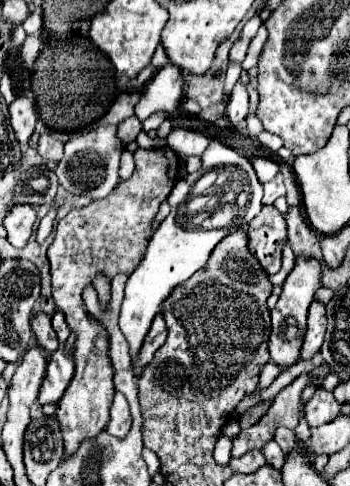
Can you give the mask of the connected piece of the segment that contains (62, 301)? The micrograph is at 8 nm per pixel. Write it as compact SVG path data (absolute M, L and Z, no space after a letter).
M138 148L134 152L134 160L136 160L136 170L134 170L132 178L118 182L118 186L114 188L114 192L110 192L110 196L88 204L84 210L82 208L72 210L66 218L62 218L56 226L56 238L54 238L52 246L48 248L50 274L52 274L52 296L54 296L56 308L64 312L70 330L76 334L76 342L74 342L74 350L72 350L74 364L76 364L74 376L72 376L70 386L66 388L62 400L58 400L58 404L56 404L56 418L60 422L62 436L64 436L64 456L74 454L78 444L84 438L96 436L98 432L104 430L104 426L108 422L110 400L114 396L114 368L112 368L110 356L108 356L110 334L102 322L98 322L94 316L86 314L82 292L86 286L92 286L92 280L98 274L104 274L108 280L112 280L116 274L130 276L130 272L134 272L134 268L140 264L142 256L146 254L144 250L146 250L148 238L152 234L152 222L158 212L158 206L168 198L168 194L172 192L172 188L178 180L178 156L172 150L170 150L170 158L168 158L168 150Z

